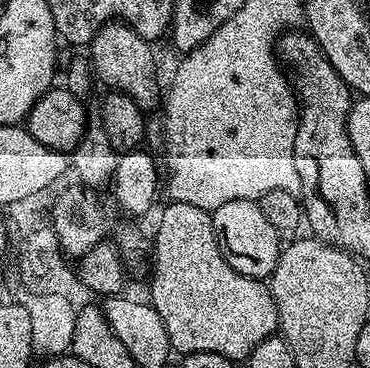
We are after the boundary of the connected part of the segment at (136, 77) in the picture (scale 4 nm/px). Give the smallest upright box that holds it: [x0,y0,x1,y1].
[90,23,162,109]

